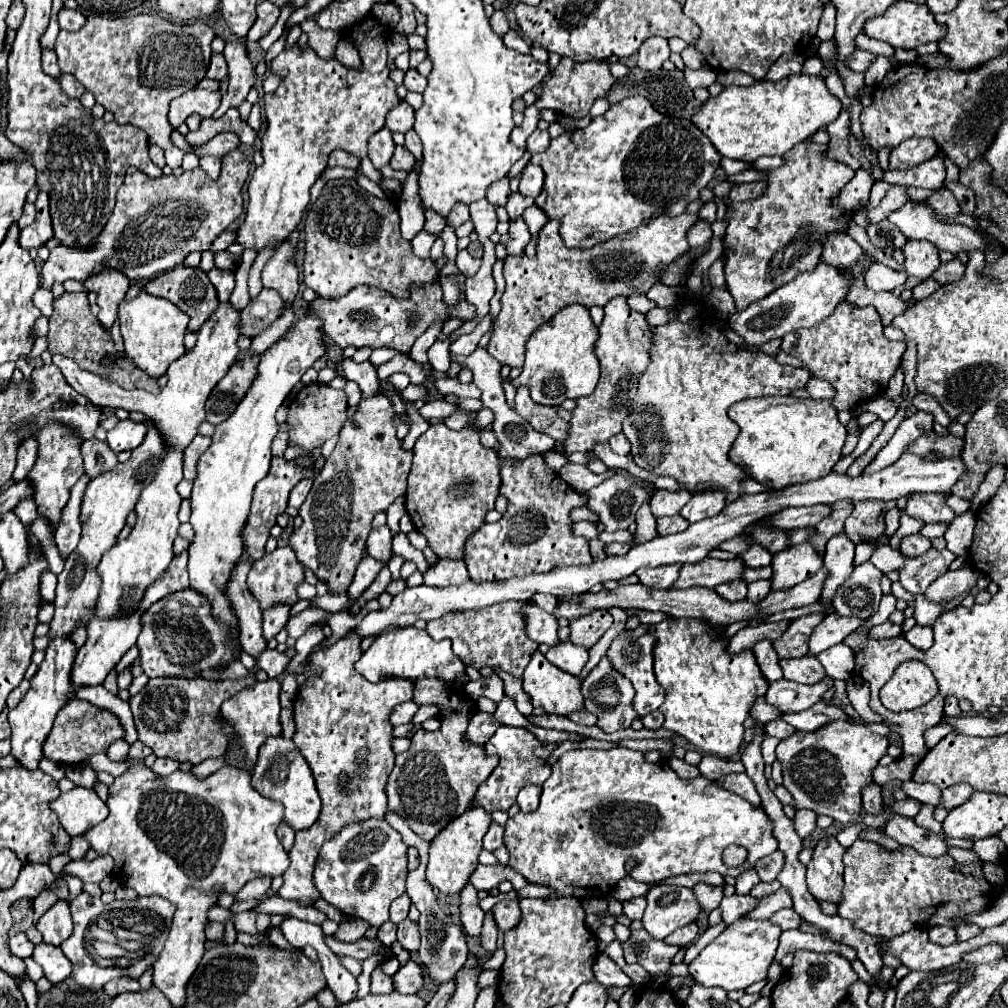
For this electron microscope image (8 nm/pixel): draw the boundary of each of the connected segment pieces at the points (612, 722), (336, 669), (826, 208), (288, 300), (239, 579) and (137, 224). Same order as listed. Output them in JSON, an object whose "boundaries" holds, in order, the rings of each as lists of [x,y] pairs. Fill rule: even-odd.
{"boundaries":[[[[602,658],[602,662],[586,676],[582,684],[582,696],[584,696],[584,708],[592,712],[598,718],[598,728],[604,732],[616,732],[620,728],[630,728],[632,720],[638,716],[632,708],[632,698],[634,698],[634,688],[628,680],[622,680],[614,668],[610,668],[610,662]]],[[[344,636],[330,648],[320,648],[312,654],[312,664],[308,672],[322,668],[324,674],[318,678],[306,680],[306,686],[300,688],[298,698],[294,702],[294,722],[296,722],[296,734],[292,736],[296,748],[302,752],[306,758],[314,780],[318,794],[322,798],[322,812],[318,820],[302,832],[296,832],[296,842],[290,850],[290,866],[284,872],[284,884],[280,888],[280,896],[286,900],[298,900],[304,906],[310,906],[312,900],[318,898],[318,890],[312,884],[312,870],[314,870],[314,858],[318,854],[318,848],[340,832],[346,824],[354,820],[366,820],[366,818],[384,818],[388,806],[386,806],[386,782],[388,776],[394,768],[394,752],[392,752],[392,726],[388,722],[388,716],[396,704],[408,702],[410,692],[412,692],[412,682],[408,680],[382,680],[380,684],[370,684],[368,680],[362,680],[358,672],[354,670],[354,664],[360,660],[362,650],[360,650],[360,640],[358,636]],[[346,772],[348,774],[348,786],[346,790],[338,788],[338,774]]],[[[810,138],[802,144],[794,146],[784,154],[784,162],[780,168],[766,170],[766,190],[762,196],[750,202],[730,202],[724,220],[728,222],[724,244],[728,246],[726,256],[726,288],[736,302],[736,310],[746,310],[752,302],[768,296],[782,284],[794,280],[802,272],[810,272],[818,266],[822,256],[822,242],[830,232],[844,232],[846,220],[852,218],[850,212],[832,204],[832,200],[840,194],[840,190],[854,178],[854,170],[850,170],[844,162],[826,158],[828,144],[816,144]]],[[[284,242],[276,248],[274,256],[268,260],[268,264],[262,270],[262,286],[276,290],[282,296],[282,312],[286,306],[290,306],[298,294],[300,282],[298,282],[298,268],[294,262],[296,246],[290,242]]],[[[242,560],[230,578],[226,596],[232,602],[232,608],[240,620],[240,644],[242,650],[250,656],[258,656],[266,648],[266,640],[262,638],[262,612],[258,602],[248,594],[246,588],[246,574],[252,568],[254,560]]],[[[230,150],[222,156],[222,170],[216,180],[202,168],[194,168],[182,176],[160,178],[148,178],[138,168],[130,168],[116,194],[112,216],[96,236],[96,252],[66,246],[50,250],[50,258],[42,266],[46,288],[66,280],[84,282],[104,268],[118,270],[130,280],[148,280],[180,266],[190,252],[208,250],[212,240],[242,214],[242,186],[246,176],[246,156],[242,150]]]]}

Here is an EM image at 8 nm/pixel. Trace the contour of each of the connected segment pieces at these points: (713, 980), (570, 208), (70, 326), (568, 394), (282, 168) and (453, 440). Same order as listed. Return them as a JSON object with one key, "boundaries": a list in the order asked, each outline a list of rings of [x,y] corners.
{"boundaries":[[[[742,918],[734,924],[726,926],[726,930],[714,938],[690,964],[688,974],[694,982],[702,986],[718,986],[724,990],[744,990],[750,984],[764,980],[768,966],[774,960],[778,938],[782,930],[778,924],[770,920],[754,920],[754,918]]],[[[632,96],[612,104],[606,114],[592,118],[588,128],[554,138],[550,148],[536,154],[532,162],[540,164],[546,174],[536,206],[542,208],[548,218],[560,220],[560,236],[568,248],[590,248],[646,224],[652,216],[682,214],[688,202],[696,200],[700,190],[712,180],[720,156],[690,120],[664,116],[656,112],[646,98]]],[[[64,292],[60,298],[54,300],[54,312],[50,316],[50,330],[48,330],[50,354],[62,354],[66,358],[72,358],[82,370],[94,372],[106,380],[114,380],[120,388],[126,388],[126,390],[142,388],[146,392],[158,394],[160,388],[158,388],[156,380],[150,380],[146,376],[146,372],[142,372],[140,368],[134,366],[132,360],[116,358],[110,332],[100,328],[98,320],[88,320],[90,310],[88,310],[88,298],[86,296],[88,296],[86,292],[80,292],[80,294]]],[[[570,304],[552,316],[546,324],[540,324],[526,342],[522,374],[514,380],[514,386],[526,386],[530,398],[536,404],[558,408],[568,398],[580,398],[594,392],[600,376],[598,360],[594,356],[594,340],[598,330],[590,318],[586,306]]],[[[366,18],[356,26],[358,34],[352,36],[362,64],[362,70],[346,70],[336,58],[322,60],[316,56],[312,48],[306,48],[304,52],[298,48],[298,44],[290,50],[284,50],[272,60],[270,70],[284,76],[284,82],[278,86],[276,92],[264,94],[264,110],[268,120],[268,130],[262,136],[262,156],[264,164],[254,170],[252,180],[248,184],[248,210],[246,218],[236,230],[236,242],[244,248],[254,248],[260,252],[262,248],[284,242],[302,222],[302,216],[310,204],[310,188],[326,168],[328,154],[336,148],[344,148],[346,152],[352,152],[360,158],[366,156],[368,138],[384,128],[386,114],[398,106],[400,98],[396,94],[396,84],[390,80],[390,68],[388,68],[388,54],[386,54],[386,38],[390,36],[388,28],[380,26],[376,20]]],[[[434,424],[428,428],[426,434],[422,434],[414,446],[414,460],[412,460],[412,470],[410,470],[410,476],[408,476],[408,490],[406,490],[406,510],[416,526],[416,530],[420,530],[426,540],[428,540],[428,546],[434,550],[434,554],[438,558],[462,558],[462,548],[470,536],[470,532],[474,532],[474,528],[478,528],[478,524],[484,524],[484,516],[488,510],[494,508],[494,500],[500,492],[500,472],[498,472],[498,454],[492,454],[488,448],[482,448],[480,444],[480,432],[474,430],[472,426],[466,426],[462,430],[450,430],[446,428],[444,424]]]]}

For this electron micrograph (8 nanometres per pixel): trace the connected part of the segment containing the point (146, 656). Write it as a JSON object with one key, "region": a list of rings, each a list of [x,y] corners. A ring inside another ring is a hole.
{"region":[[[190,588],[166,596],[166,600],[158,600],[158,604],[142,616],[142,622],[144,626],[138,636],[138,648],[142,658],[140,666],[148,678],[196,678],[200,670],[216,668],[232,660],[234,644],[230,642],[226,626],[210,616],[208,600]]]}

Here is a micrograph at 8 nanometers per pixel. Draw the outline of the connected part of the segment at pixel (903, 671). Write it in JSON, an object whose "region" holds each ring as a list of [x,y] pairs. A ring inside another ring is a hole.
{"region":[[[908,660],[898,666],[898,672],[884,684],[880,692],[882,704],[892,712],[904,712],[920,708],[938,694],[932,672],[918,660]]]}

